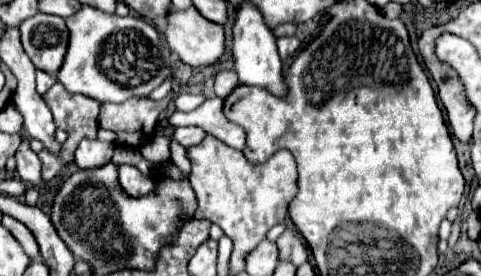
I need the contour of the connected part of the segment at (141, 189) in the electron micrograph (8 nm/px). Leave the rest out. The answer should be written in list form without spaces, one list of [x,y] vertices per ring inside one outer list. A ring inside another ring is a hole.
[[[119,166],[119,184],[129,196],[145,196],[157,190],[157,182],[133,166]]]

